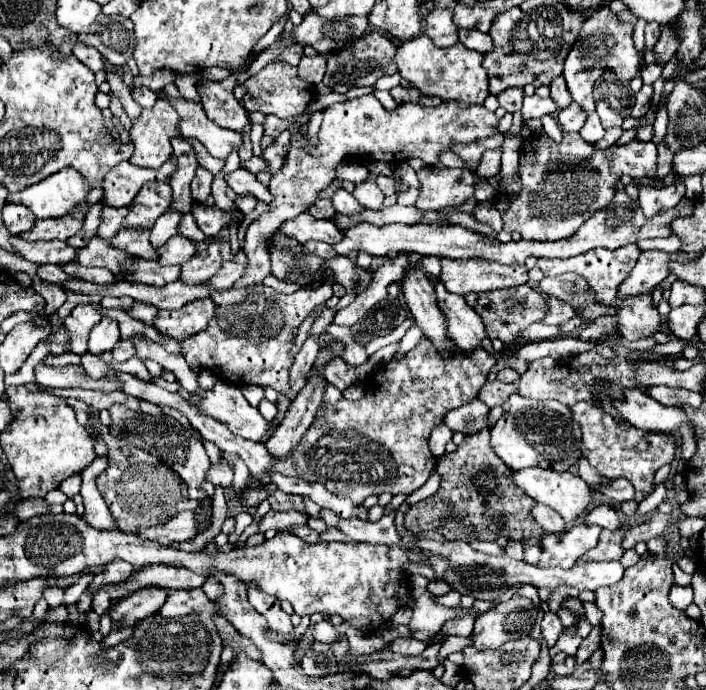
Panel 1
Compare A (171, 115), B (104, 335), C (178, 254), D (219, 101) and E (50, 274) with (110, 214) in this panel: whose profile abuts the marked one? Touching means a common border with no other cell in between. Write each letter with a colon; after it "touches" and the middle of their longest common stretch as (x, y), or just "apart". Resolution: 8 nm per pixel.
A: apart
B: apart
C: apart
D: apart
E: apart

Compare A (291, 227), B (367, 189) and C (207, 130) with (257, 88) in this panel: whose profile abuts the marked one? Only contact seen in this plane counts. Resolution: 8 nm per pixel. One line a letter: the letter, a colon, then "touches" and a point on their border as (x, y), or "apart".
A: apart
B: apart
C: apart

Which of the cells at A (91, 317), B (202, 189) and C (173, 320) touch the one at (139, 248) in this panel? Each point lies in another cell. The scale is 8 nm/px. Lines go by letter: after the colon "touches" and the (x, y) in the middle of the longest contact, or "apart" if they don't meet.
A: apart
B: apart
C: apart

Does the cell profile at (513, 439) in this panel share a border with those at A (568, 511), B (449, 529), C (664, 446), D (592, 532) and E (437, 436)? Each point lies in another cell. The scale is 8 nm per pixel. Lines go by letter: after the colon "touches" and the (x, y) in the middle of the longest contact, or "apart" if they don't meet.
A: touches (541, 467)
B: touches (496, 453)
C: touches (580, 428)
D: apart
E: apart

